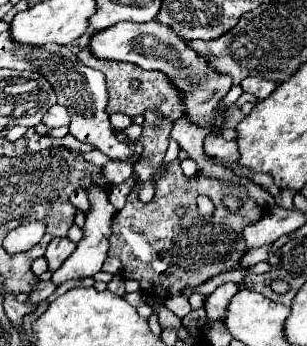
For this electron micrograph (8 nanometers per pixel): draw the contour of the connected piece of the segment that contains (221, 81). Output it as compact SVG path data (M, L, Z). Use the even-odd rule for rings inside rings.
M158 20L134 24L134 22L120 22L104 32L98 32L90 40L90 48L94 56L104 60L118 60L118 62L132 62L144 70L160 70L172 82L172 86L180 92L184 104L184 116L202 128L210 128L210 134L222 134L224 114L220 114L220 102L228 94L232 86L232 78L220 74L210 68L208 58L194 52L172 28L160 24Z

